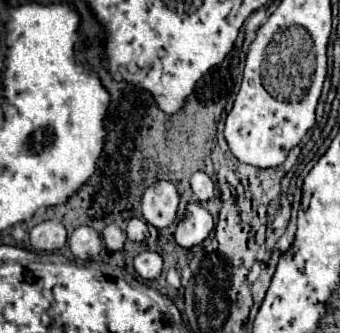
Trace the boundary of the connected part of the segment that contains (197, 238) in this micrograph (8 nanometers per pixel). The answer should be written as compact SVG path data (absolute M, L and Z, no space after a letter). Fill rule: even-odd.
M192 202L186 206L184 218L178 222L174 238L178 246L192 248L196 244L202 244L212 230L214 230L214 220L210 212L202 208L198 202Z

